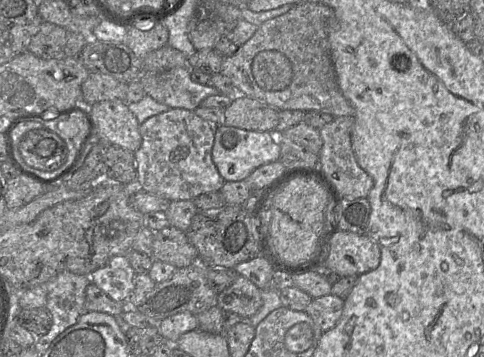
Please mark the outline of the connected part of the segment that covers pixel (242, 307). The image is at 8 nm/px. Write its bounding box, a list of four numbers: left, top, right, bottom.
[216,275,262,319]

